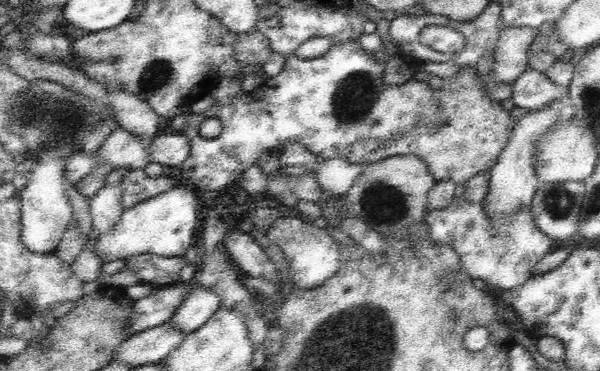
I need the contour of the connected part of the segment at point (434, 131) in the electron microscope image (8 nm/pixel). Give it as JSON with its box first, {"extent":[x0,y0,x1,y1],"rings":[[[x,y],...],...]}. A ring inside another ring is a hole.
{"extent":[342,67,517,184],"rings":[[[461,67],[453,77],[443,79],[441,89],[433,90],[427,108],[413,126],[392,134],[385,140],[358,140],[347,145],[342,157],[352,165],[368,165],[385,157],[418,156],[437,181],[465,184],[480,171],[496,165],[502,155],[517,117],[510,115],[510,105],[488,95],[484,79],[475,67]]]}

